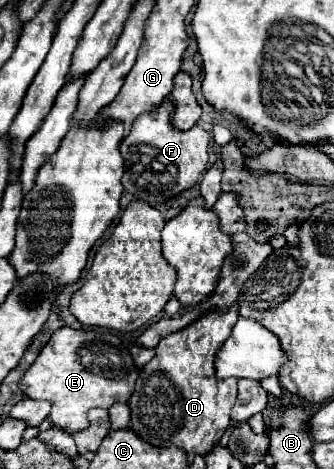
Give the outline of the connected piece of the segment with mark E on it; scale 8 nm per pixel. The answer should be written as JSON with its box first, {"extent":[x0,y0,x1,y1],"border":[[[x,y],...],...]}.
{"extent":[20,328,138,434],"border":[[[60,328],[46,342],[36,362],[26,370],[20,382],[24,396],[32,400],[52,402],[50,422],[74,434],[88,424],[90,408],[110,408],[116,402],[128,402],[134,392],[134,382],[138,378],[138,368],[132,362],[128,348],[122,338],[110,330],[74,330]]]}

